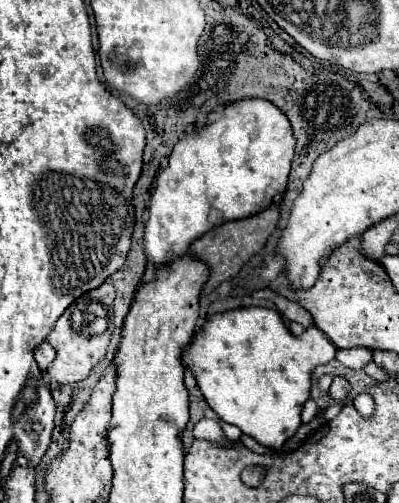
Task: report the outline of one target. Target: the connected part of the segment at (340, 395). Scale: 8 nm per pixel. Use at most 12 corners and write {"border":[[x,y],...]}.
{"border":[[336,376],[330,386],[330,398],[346,402],[350,396],[348,380]]}

